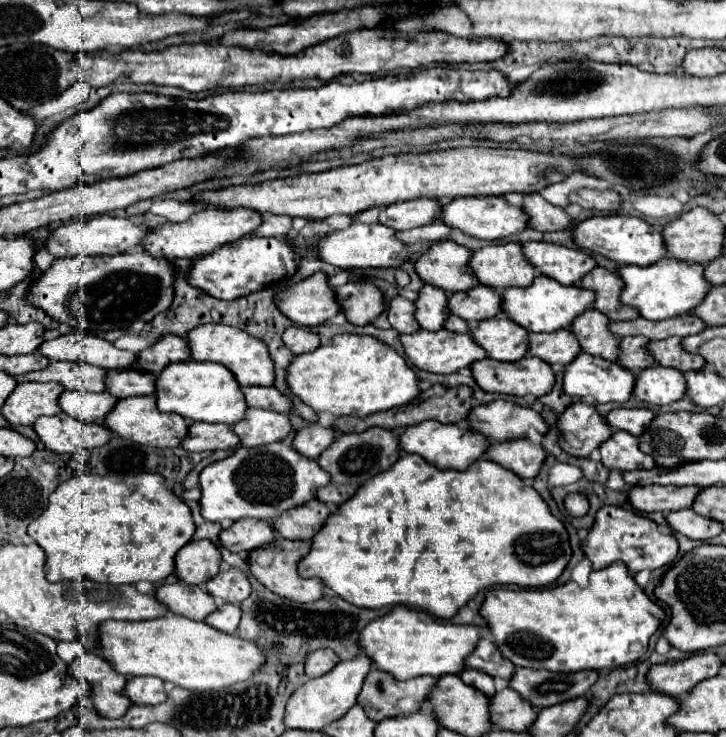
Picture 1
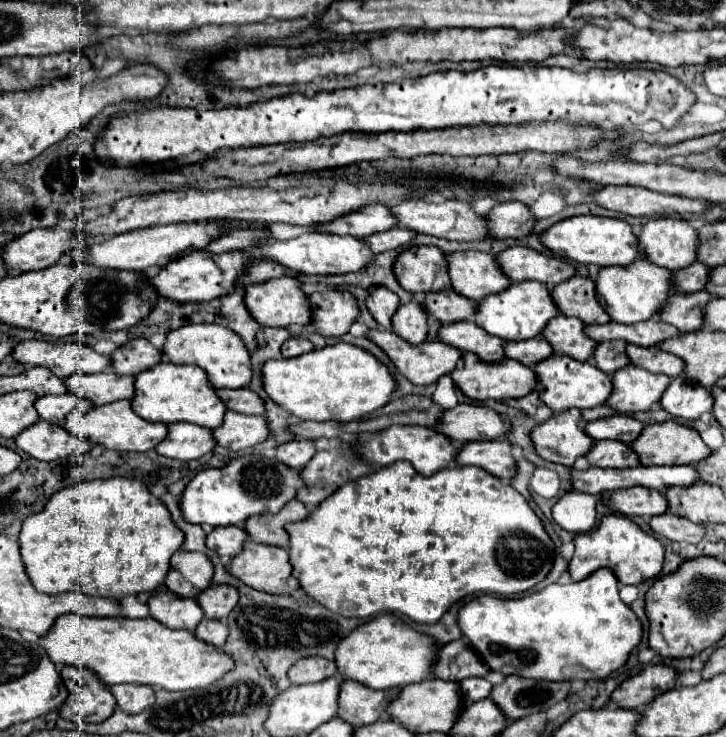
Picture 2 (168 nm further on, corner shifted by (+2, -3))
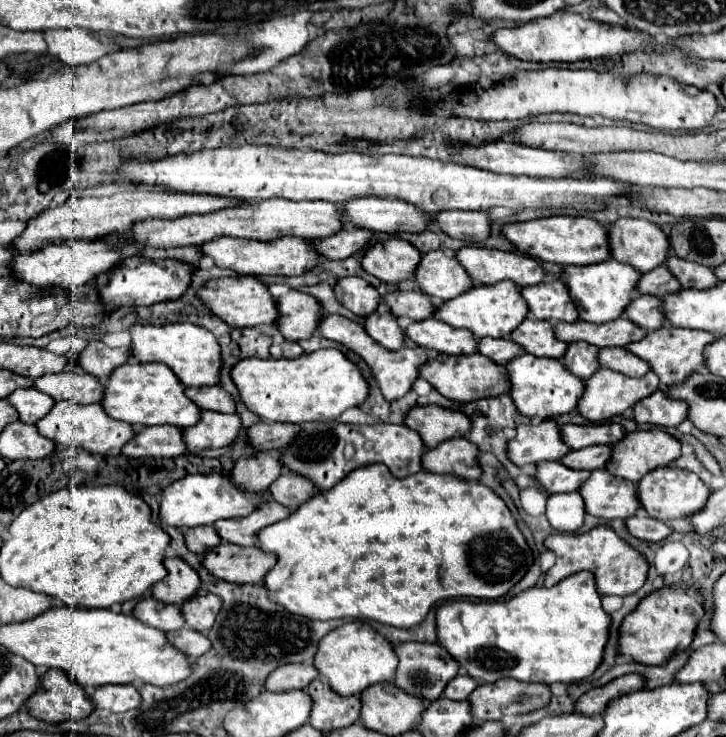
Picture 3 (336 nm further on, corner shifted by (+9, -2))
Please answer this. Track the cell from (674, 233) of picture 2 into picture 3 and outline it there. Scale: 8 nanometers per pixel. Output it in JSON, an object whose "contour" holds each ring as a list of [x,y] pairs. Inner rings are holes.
{"contour":[[[619,219],[609,229],[611,257],[647,273],[671,257],[667,233],[645,219]]]}

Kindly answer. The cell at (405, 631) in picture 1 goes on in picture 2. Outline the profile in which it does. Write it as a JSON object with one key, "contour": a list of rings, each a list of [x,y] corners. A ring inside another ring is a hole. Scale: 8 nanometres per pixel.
{"contour":[[[380,614],[370,622],[354,628],[338,642],[336,666],[342,678],[360,682],[372,690],[402,688],[430,676],[430,658],[434,658],[436,642],[398,620],[394,614]]]}

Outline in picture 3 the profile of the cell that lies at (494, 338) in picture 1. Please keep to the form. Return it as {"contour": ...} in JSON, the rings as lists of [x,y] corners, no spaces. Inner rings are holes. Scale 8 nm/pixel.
{"contour":[[[429,317],[425,321],[413,323],[405,329],[405,335],[411,337],[417,345],[435,349],[447,355],[471,355],[477,353],[477,341],[467,333],[467,329],[451,329],[451,325],[443,325],[443,321],[435,321]]]}

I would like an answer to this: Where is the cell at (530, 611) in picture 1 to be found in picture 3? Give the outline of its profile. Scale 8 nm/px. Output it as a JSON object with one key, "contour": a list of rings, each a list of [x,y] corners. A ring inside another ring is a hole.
{"contour":[[[579,571],[553,587],[531,587],[509,601],[447,601],[437,609],[439,643],[461,663],[467,675],[483,683],[501,677],[533,683],[575,683],[591,677],[603,661],[603,649],[609,641],[611,615],[601,607],[601,595],[595,589],[595,575]]]}

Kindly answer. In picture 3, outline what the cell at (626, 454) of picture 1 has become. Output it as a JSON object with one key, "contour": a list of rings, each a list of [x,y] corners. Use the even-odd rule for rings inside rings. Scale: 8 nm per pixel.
{"contour":[[[591,445],[585,449],[569,451],[561,461],[563,465],[571,469],[585,469],[585,471],[595,471],[595,469],[605,469],[607,459],[611,457],[611,447],[609,445]]]}

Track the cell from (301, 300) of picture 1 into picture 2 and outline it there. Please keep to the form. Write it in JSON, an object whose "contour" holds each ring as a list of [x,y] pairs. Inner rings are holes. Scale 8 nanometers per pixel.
{"contour":[[[292,276],[272,278],[268,282],[246,286],[244,304],[246,304],[248,314],[262,326],[286,328],[290,324],[308,324],[310,322],[310,308],[306,302],[306,294],[300,290],[300,282]]]}

